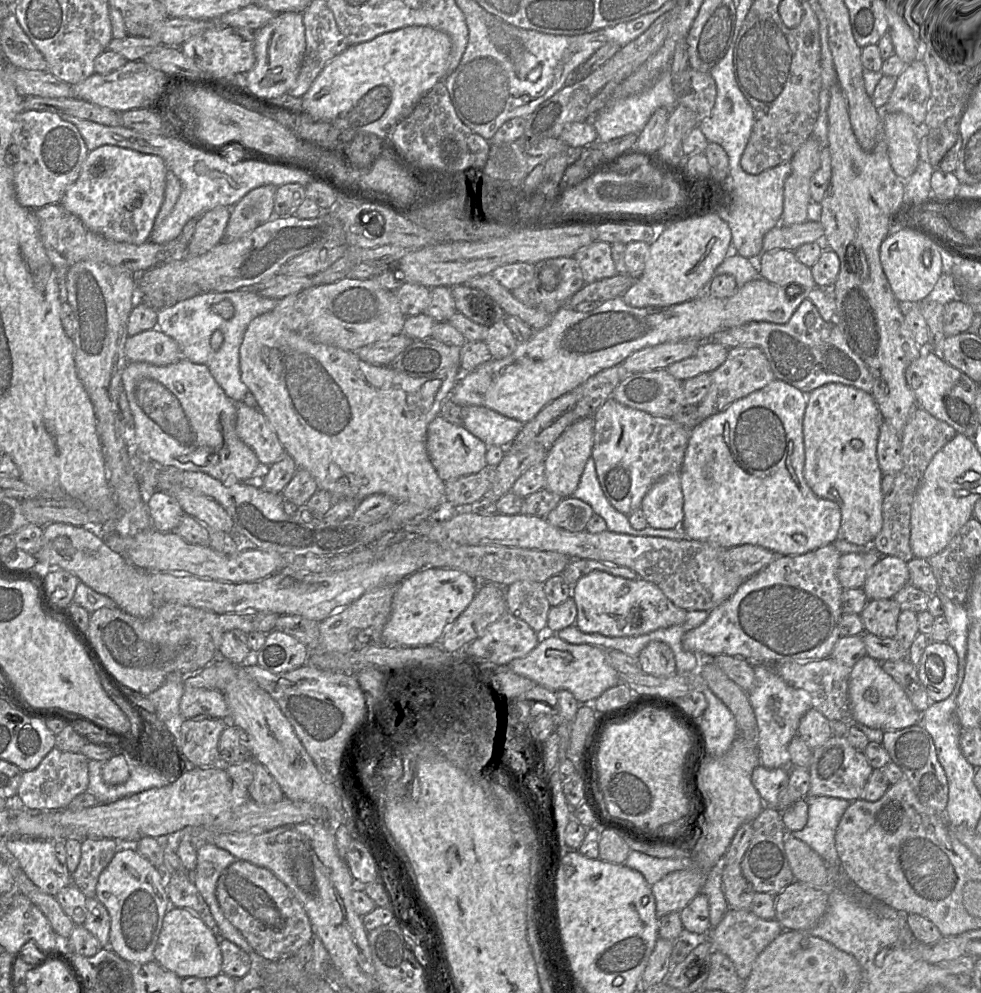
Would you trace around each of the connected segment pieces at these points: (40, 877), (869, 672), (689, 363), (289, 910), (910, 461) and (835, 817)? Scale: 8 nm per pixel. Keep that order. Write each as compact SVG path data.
M23 837L5 840L6 848L18 860L26 876L43 892L52 896L72 884L72 874L57 859L55 842Z
M865 655L851 668L848 696L853 720L882 731L896 731L919 724L922 712L915 709L900 685L882 669L880 663Z
M704 341L693 356L673 363L666 370L674 378L685 381L717 369L726 360L728 352L729 349L719 343Z
M237 859L221 873L216 897L229 922L259 956L269 961L295 956L301 947L311 943L312 926L303 905L290 888L266 868Z
M917 407L910 415L900 434L903 468L897 473L882 476L883 524L880 532L871 542L872 547L882 556L896 556L905 562L914 557L909 545L911 506L914 495L935 454L956 435L957 431L952 426L922 408Z
M806 796L807 823L801 830L785 829L785 837L792 836L809 845L826 862L830 869L830 882L834 874L842 873L835 846L835 833L850 801L828 796Z

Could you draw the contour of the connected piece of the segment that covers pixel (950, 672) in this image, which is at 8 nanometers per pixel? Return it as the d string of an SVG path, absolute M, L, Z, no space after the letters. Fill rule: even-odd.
M928 642L916 666L931 702L947 699L958 679L958 656L947 642Z

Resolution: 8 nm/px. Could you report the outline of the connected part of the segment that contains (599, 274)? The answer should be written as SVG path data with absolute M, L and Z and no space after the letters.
M594 241L577 250L573 257L582 270L585 284L618 274L612 258L610 243Z

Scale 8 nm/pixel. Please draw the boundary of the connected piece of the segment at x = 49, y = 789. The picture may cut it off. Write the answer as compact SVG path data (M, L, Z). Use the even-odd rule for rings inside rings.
M54 747L33 770L24 771L16 802L28 810L61 810L79 794L87 791L89 759L81 753L64 752Z

